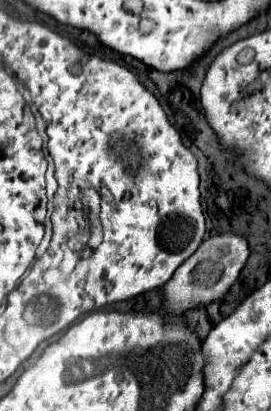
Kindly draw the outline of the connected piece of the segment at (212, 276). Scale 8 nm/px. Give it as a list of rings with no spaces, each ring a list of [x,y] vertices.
[[[233,232],[211,236],[195,250],[193,256],[185,260],[183,266],[177,268],[175,276],[167,282],[167,286],[163,286],[165,306],[171,312],[181,314],[193,306],[203,306],[207,302],[221,300],[223,294],[231,288],[231,284],[237,280],[247,258],[249,258],[249,244],[245,236],[233,234]]]

